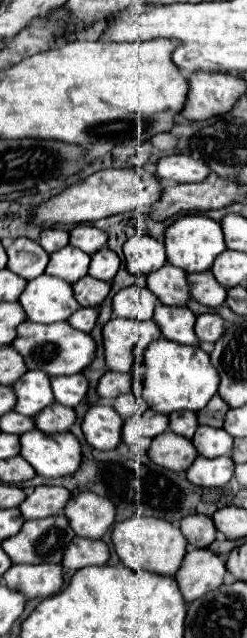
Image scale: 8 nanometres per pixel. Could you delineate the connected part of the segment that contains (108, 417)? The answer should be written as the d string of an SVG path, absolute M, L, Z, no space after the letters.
M95 404L87 410L81 430L89 446L97 450L113 450L121 442L121 416L113 410L113 406Z

